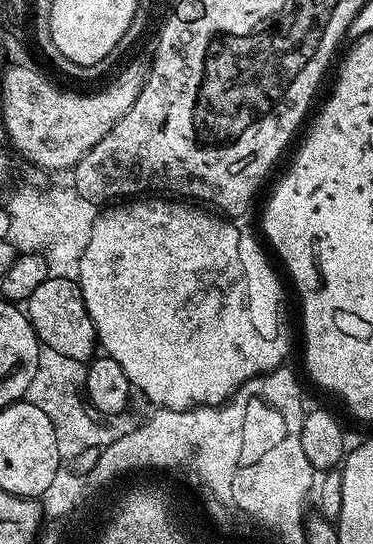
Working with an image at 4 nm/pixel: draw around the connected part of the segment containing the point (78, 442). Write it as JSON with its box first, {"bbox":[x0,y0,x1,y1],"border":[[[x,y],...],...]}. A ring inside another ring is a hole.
{"bbox":[26,347,117,459],"border":[[[46,347],[40,348],[37,355],[37,372],[29,382],[26,401],[33,403],[40,411],[49,415],[49,423],[53,423],[53,435],[57,435],[57,451],[60,458],[76,459],[83,452],[101,451],[109,443],[113,443],[117,430],[110,425],[110,420],[96,415],[85,404],[85,386],[87,383],[87,365],[77,359],[69,359],[69,355],[61,355]]]}

